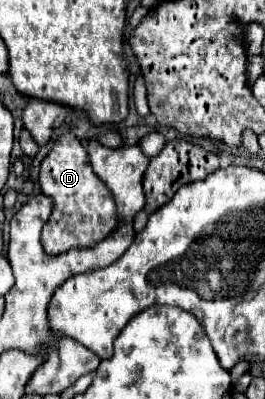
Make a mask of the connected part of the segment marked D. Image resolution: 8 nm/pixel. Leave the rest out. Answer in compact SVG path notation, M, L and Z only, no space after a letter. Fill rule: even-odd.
M65 133L53 143L51 151L41 163L39 185L41 191L53 199L53 213L41 233L41 245L45 253L59 255L73 247L93 247L105 239L111 229L115 229L117 213L113 195L93 173L87 149L73 133Z

